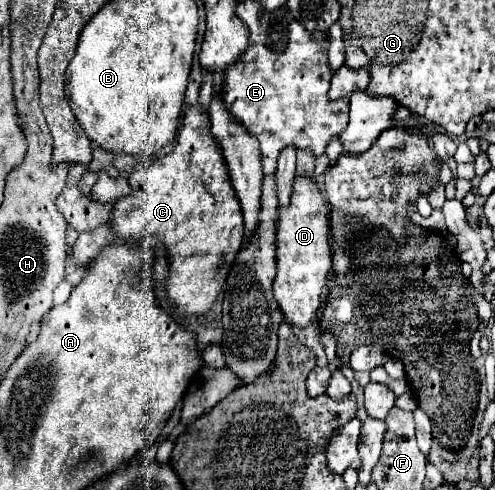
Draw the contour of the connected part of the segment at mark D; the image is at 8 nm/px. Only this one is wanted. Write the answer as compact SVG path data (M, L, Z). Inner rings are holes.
M296 177L292 187L290 205L280 209L276 223L276 279L274 297L290 325L308 327L316 319L316 311L322 305L324 285L332 267L330 251L330 225L328 203L324 201L318 185L308 177Z

